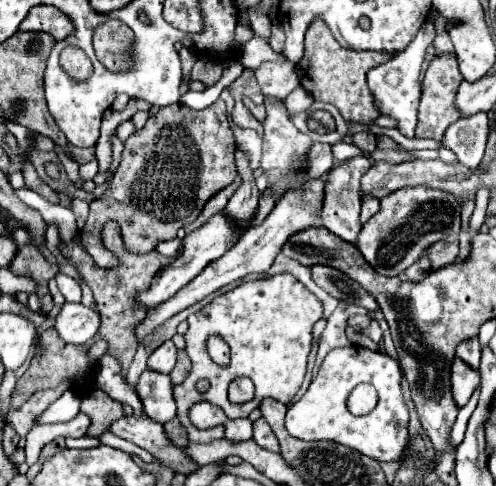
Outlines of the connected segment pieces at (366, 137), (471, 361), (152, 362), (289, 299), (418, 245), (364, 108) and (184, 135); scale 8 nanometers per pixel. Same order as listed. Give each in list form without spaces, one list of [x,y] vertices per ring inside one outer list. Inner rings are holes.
[[[358,132],[358,134],[354,134],[352,142],[354,142],[354,146],[358,146],[364,152],[374,152],[376,150],[376,138],[370,132]]]
[[[476,338],[468,340],[466,344],[460,344],[460,346],[456,348],[456,354],[458,354],[460,360],[464,360],[464,362],[466,362],[470,368],[474,368],[474,370],[480,366],[480,344],[478,344]]]
[[[166,340],[148,358],[148,368],[154,372],[160,372],[160,374],[170,374],[174,364],[176,364],[176,346],[172,344],[172,340]]]
[[[290,272],[264,276],[260,280],[246,280],[236,288],[216,296],[196,314],[190,314],[188,316],[190,328],[184,340],[186,352],[192,360],[192,370],[180,386],[174,386],[178,418],[188,432],[188,440],[208,444],[212,440],[224,438],[224,426],[198,430],[196,426],[190,424],[188,408],[198,400],[208,400],[220,406],[230,420],[248,418],[250,412],[258,408],[260,400],[264,398],[274,398],[282,404],[290,404],[294,394],[302,386],[306,374],[306,360],[312,346],[312,326],[320,318],[322,318],[322,302],[306,286],[302,286],[302,282],[296,280]],[[212,334],[224,338],[224,342],[230,346],[230,364],[226,368],[216,366],[208,354],[206,342]],[[238,376],[248,376],[256,386],[256,396],[246,404],[232,404],[228,400],[228,384]],[[200,378],[210,380],[208,392],[196,390],[196,382]]]
[[[426,186],[400,188],[380,198],[380,212],[374,214],[358,236],[358,250],[368,264],[384,276],[398,276],[414,264],[422,252],[438,240],[460,232],[460,204],[452,194]]]
[[[316,18],[306,30],[306,52],[304,58],[296,64],[296,72],[302,86],[314,96],[314,100],[334,104],[344,116],[344,120],[372,124],[380,114],[372,104],[372,96],[366,86],[366,72],[368,68],[378,66],[388,58],[390,54],[382,54],[382,52],[356,52],[356,50],[342,48],[334,40],[328,26],[320,18]],[[310,80],[314,86],[310,86]]]
[[[216,100],[212,106],[204,110],[192,110],[182,102],[162,108],[156,116],[150,116],[146,120],[142,130],[134,132],[126,140],[118,172],[114,174],[106,196],[90,204],[90,216],[88,216],[86,226],[78,232],[78,242],[94,258],[96,266],[108,268],[112,266],[112,255],[110,255],[110,250],[102,244],[102,228],[108,220],[116,220],[120,224],[124,248],[134,254],[152,252],[156,242],[176,238],[176,230],[192,224],[210,196],[214,196],[218,190],[234,182],[236,178],[234,146],[236,146],[234,134],[228,124],[226,104],[222,100]]]

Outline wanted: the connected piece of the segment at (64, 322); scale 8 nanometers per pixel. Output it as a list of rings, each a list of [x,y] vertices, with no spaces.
[[[64,302],[58,316],[54,318],[54,330],[68,344],[86,344],[100,328],[98,312],[84,304]]]

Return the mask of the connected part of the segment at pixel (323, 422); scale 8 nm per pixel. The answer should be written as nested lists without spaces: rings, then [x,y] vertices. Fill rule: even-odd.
[[[362,346],[334,348],[324,358],[324,362],[322,362],[316,378],[308,386],[306,394],[288,408],[286,430],[294,438],[300,438],[300,440],[332,440],[332,442],[344,444],[348,448],[358,450],[364,456],[380,460],[380,462],[402,460],[406,446],[408,446],[408,410],[406,410],[402,390],[400,390],[400,376],[402,376],[402,372],[400,372],[400,366],[396,364],[396,360],[390,358],[388,354],[382,354],[380,350],[370,350],[370,348],[362,348]],[[358,384],[374,384],[374,388],[378,392],[378,404],[366,416],[352,416],[350,410],[346,408],[346,400]]]

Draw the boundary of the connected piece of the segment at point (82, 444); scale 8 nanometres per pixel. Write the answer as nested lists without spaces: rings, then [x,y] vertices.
[[[84,436],[82,438],[66,438],[65,439],[66,447],[70,449],[86,449],[93,448],[100,445],[98,438]]]

